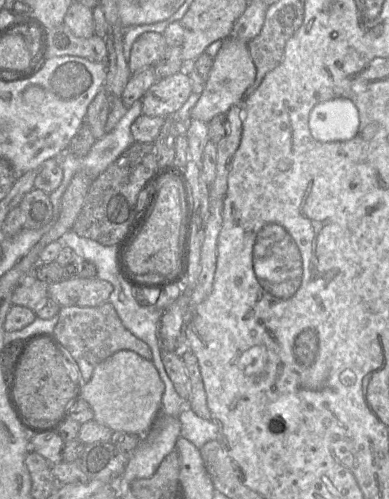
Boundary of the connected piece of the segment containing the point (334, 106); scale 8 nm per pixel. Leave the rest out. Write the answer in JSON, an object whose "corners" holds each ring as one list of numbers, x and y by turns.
{"corners":[[348,99,329,100,311,110,308,125,312,137,319,142,348,141,358,132,358,110]]}

